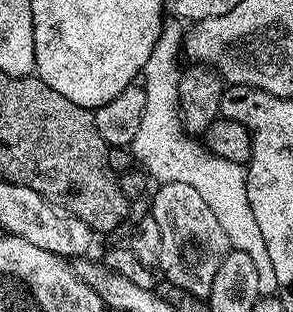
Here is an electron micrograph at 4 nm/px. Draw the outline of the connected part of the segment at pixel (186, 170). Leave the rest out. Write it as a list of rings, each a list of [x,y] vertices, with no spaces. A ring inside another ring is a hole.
[[[172,18],[164,20],[159,41],[155,41],[155,49],[151,49],[151,57],[143,72],[145,108],[139,133],[135,133],[135,141],[131,144],[134,160],[140,164],[150,180],[191,185],[215,213],[220,228],[227,235],[230,248],[251,257],[251,262],[255,264],[255,273],[259,273],[261,296],[272,296],[277,291],[275,269],[271,265],[271,256],[267,254],[263,233],[255,222],[255,213],[251,213],[251,201],[247,201],[245,167],[235,161],[215,157],[207,150],[204,142],[198,141],[178,126],[177,83],[181,80],[182,68],[177,67],[177,62],[182,62],[183,59],[183,23],[180,18]]]

